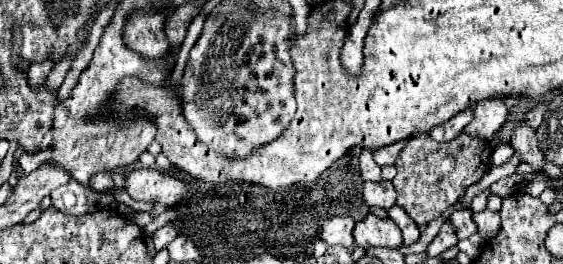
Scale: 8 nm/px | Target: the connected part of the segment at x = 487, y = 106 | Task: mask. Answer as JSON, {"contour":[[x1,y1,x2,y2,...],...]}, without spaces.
{"contour":[[488,98,474,106,474,118,464,128,474,138,492,140,492,136,502,128,508,118,508,108,502,98]]}

